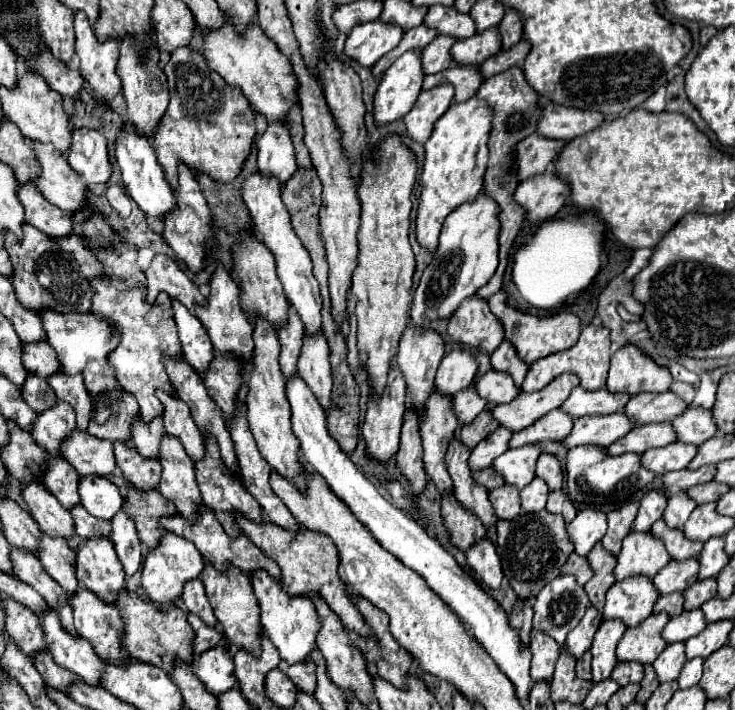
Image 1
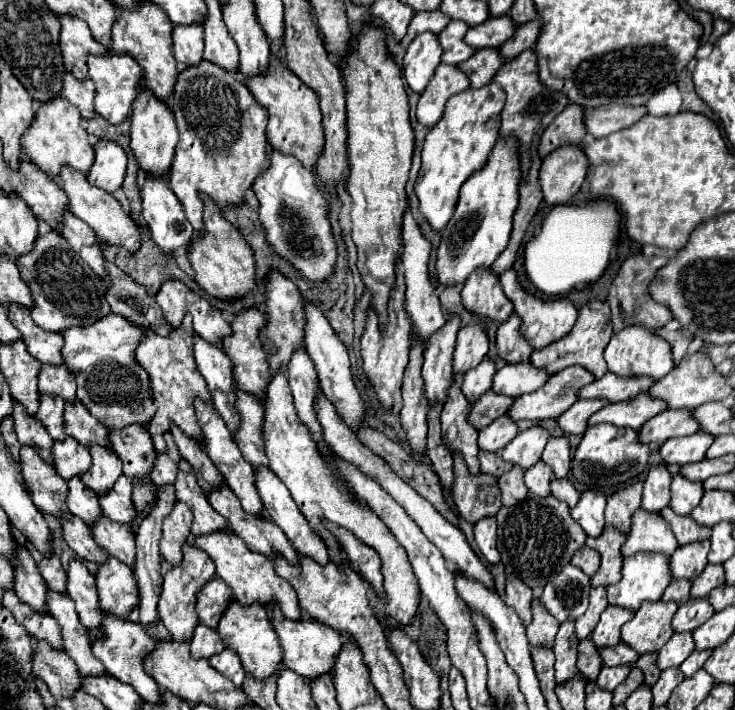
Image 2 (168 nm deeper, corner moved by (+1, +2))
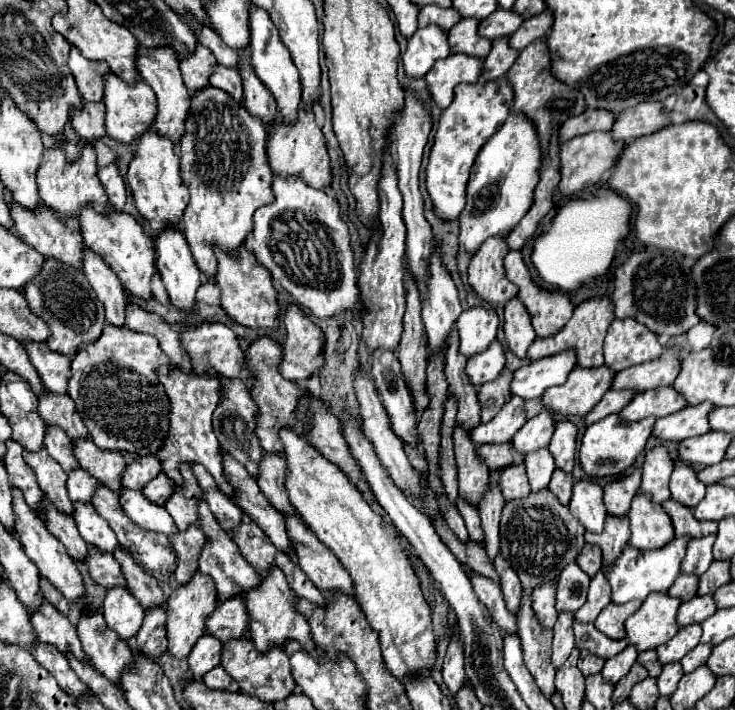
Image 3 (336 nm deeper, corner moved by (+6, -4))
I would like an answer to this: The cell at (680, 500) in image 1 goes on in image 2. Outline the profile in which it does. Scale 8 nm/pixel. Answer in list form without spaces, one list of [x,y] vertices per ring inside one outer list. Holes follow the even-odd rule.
[[[675,476],[671,482],[671,508],[679,516],[689,516],[691,510],[701,502],[703,488],[701,482],[683,480],[683,476]]]

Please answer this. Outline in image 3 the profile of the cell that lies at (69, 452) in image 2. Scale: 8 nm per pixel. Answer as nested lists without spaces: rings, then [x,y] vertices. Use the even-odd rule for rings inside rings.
[[[78,468],[74,474],[68,474],[68,492],[72,502],[92,502],[94,492],[100,488],[100,482],[86,474],[86,470]]]

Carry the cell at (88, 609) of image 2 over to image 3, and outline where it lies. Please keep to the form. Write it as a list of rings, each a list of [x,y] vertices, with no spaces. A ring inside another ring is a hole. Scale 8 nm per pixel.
[[[82,612],[78,624],[78,636],[94,668],[104,678],[120,686],[120,678],[124,670],[126,666],[132,664],[134,658],[130,646],[124,640],[120,640],[118,634],[114,634],[106,626],[102,614],[96,612]]]

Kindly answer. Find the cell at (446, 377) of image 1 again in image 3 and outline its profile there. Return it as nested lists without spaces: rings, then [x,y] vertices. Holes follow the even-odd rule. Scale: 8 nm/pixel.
[[[474,306],[460,314],[456,326],[460,332],[460,352],[472,356],[482,352],[496,338],[498,312],[492,306]]]

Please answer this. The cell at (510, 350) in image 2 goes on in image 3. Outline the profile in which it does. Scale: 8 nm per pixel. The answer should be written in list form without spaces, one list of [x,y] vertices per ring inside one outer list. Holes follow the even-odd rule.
[[[512,298],[504,308],[504,334],[506,334],[508,348],[518,358],[526,356],[528,346],[536,338],[530,314],[528,314],[526,306],[518,298]]]

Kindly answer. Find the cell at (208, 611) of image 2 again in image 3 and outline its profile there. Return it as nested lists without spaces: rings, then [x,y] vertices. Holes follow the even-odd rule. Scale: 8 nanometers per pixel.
[[[232,598],[226,602],[218,602],[214,614],[206,620],[206,630],[218,638],[222,644],[238,638],[250,638],[250,614],[246,612],[244,598]]]

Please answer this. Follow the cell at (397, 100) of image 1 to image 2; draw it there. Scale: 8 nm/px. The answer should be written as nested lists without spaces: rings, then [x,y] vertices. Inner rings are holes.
[[[431,32],[417,36],[409,44],[403,58],[403,76],[413,92],[421,94],[425,90],[425,86],[429,84],[431,76],[435,74],[441,62],[441,54],[443,50],[439,48],[437,36]]]

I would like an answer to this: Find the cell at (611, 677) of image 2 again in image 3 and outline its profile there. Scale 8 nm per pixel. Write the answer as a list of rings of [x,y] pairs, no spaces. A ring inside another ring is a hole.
[[[626,646],[622,652],[618,652],[614,658],[606,660],[604,664],[604,670],[602,670],[602,676],[606,678],[606,682],[610,684],[616,684],[622,676],[628,674],[628,670],[632,668],[632,664],[636,662],[636,656],[638,656],[638,650],[634,646]]]

